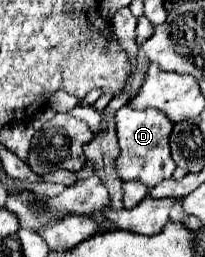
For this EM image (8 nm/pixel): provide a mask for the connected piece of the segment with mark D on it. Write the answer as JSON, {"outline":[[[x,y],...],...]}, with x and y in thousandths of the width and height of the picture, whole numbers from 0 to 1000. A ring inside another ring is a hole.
{"outline":[[[590,416],[561,440],[571,463],[571,525],[580,525],[580,603],[561,611],[561,665],[590,689],[590,704],[688,704],[717,728],[824,696],[854,658],[854,626],[834,619],[824,588],[824,518],[844,502],[844,479],[756,424],[659,432],[639,416]]]}

